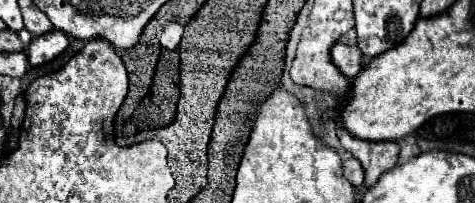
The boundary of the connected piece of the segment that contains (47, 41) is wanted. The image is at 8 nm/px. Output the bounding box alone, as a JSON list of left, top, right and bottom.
[28,31,68,67]

